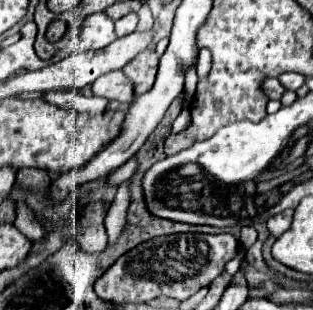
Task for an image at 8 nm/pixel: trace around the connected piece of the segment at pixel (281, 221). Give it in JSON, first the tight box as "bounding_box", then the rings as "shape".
{"bounding_box":[267,208,293,238],"shape":[[[289,208],[289,210],[283,210],[281,214],[275,214],[273,218],[267,220],[269,232],[277,238],[279,234],[283,234],[283,232],[291,226],[291,218],[293,218],[293,210],[291,210],[291,208]]]}

